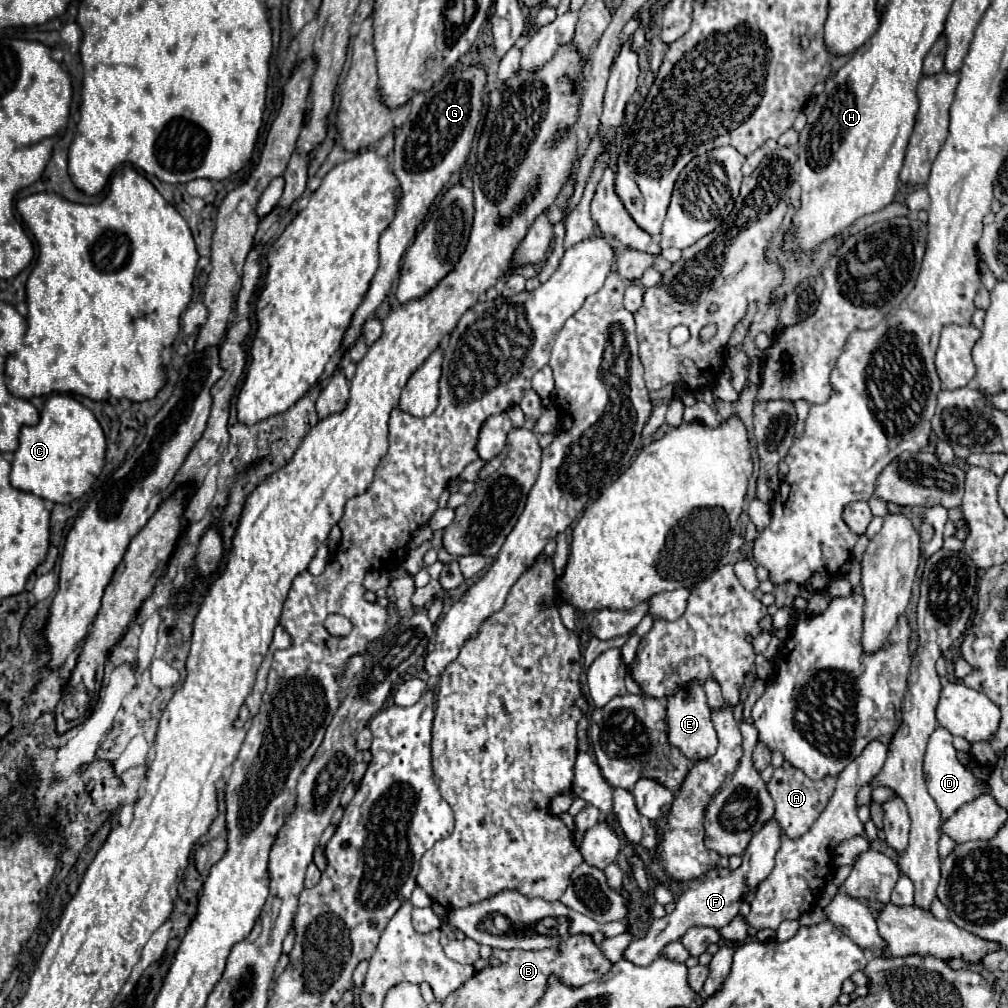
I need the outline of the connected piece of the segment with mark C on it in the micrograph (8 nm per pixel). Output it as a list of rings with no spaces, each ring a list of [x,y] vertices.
[[[51,395],[43,405],[39,423],[33,427],[21,429],[19,449],[15,451],[15,459],[13,459],[11,485],[15,489],[33,493],[51,503],[71,505],[71,503],[79,501],[93,487],[95,475],[101,473],[103,465],[105,465],[105,435],[103,435],[101,425],[97,423],[95,415],[69,395]]]

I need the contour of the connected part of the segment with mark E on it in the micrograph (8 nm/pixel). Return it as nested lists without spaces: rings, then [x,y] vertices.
[[[689,685],[681,693],[667,699],[667,723],[669,723],[669,743],[679,747],[681,753],[691,763],[707,759],[717,751],[719,741],[711,721],[711,707],[707,703],[707,695],[701,685]]]

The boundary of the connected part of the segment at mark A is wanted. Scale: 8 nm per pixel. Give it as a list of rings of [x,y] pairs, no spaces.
[[[777,767],[771,781],[767,783],[767,789],[775,801],[775,819],[779,819],[781,829],[789,835],[789,837],[801,837],[805,835],[813,821],[823,813],[825,805],[829,803],[829,799],[835,793],[835,777],[825,777],[819,781],[813,781],[809,777],[805,777],[805,773],[801,773],[801,769],[795,767]]]

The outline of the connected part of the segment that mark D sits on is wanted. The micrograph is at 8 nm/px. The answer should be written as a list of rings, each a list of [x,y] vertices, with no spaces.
[[[937,727],[933,731],[933,735],[929,737],[927,743],[927,753],[925,753],[925,783],[927,783],[927,791],[929,795],[935,799],[939,811],[941,811],[941,819],[947,821],[951,815],[955,815],[955,811],[959,807],[963,807],[965,803],[977,799],[983,793],[989,793],[989,787],[983,779],[979,779],[975,773],[971,773],[955,755],[955,747],[953,747],[953,735],[943,729]]]

